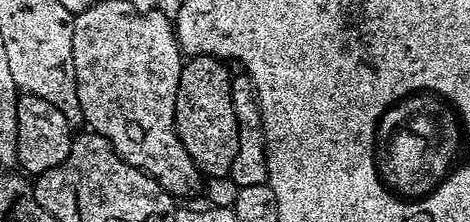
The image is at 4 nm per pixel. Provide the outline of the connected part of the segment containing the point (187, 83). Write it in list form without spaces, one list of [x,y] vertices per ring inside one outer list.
[[[194,55],[183,60],[178,81],[178,93],[174,105],[174,121],[176,132],[196,166],[201,168],[209,180],[229,178],[234,165],[234,157],[238,157],[238,117],[234,117],[234,105],[230,101],[230,85],[233,72],[228,71],[229,64],[212,55]]]

